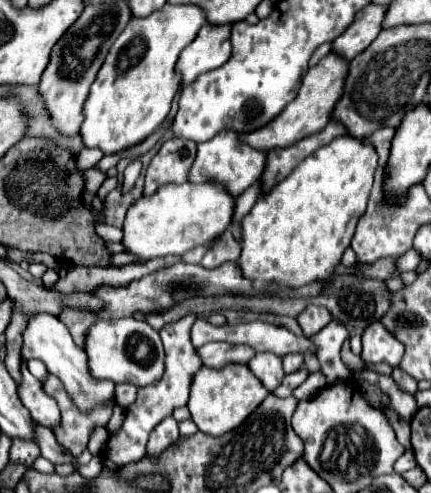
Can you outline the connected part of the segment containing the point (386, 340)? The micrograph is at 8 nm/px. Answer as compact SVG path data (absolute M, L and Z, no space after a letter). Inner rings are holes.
M380 323L366 327L362 333L362 359L364 363L380 363L386 361L388 365L400 365L404 355L404 345Z

